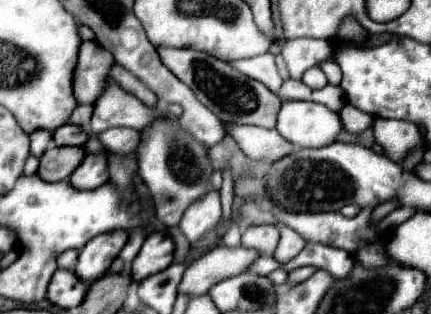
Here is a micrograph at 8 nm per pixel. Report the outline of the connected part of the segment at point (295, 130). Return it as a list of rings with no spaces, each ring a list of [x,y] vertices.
[[[287,102],[277,118],[279,134],[299,148],[321,148],[337,142],[343,130],[337,112],[319,102]]]

